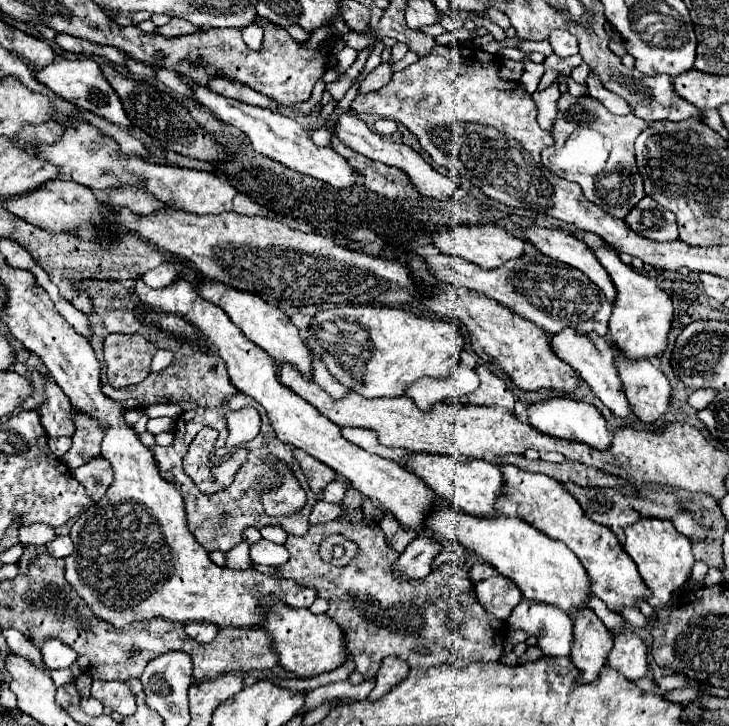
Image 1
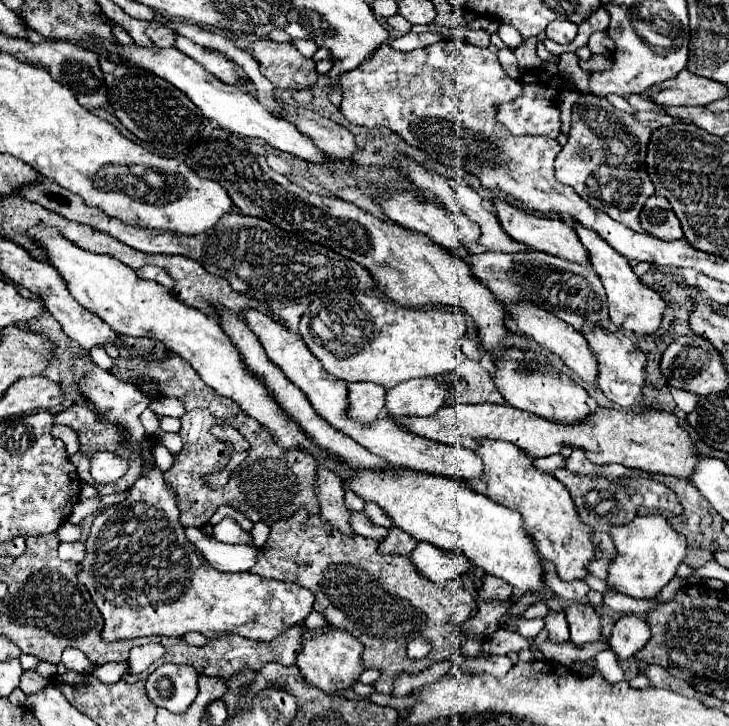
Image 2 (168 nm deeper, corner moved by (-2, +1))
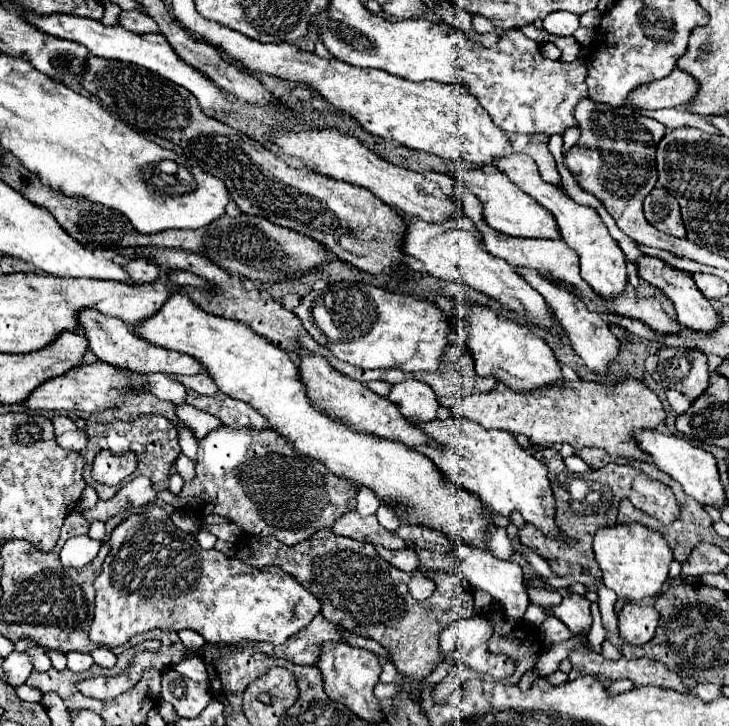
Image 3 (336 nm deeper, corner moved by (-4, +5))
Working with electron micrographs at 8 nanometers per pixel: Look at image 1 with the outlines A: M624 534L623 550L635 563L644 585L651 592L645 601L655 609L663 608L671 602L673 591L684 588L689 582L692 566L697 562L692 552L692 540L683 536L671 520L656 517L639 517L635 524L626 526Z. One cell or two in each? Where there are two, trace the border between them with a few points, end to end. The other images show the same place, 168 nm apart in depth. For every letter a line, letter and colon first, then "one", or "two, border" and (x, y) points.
A: one

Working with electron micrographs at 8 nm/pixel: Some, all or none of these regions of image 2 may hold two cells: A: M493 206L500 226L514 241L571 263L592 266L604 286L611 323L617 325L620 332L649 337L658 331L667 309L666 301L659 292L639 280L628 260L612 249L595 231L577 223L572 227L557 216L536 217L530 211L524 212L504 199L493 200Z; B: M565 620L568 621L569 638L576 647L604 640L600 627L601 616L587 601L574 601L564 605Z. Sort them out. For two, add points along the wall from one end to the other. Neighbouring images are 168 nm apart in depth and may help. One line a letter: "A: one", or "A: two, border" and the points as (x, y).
A: two, border (573, 227), (576, 236), (586, 250), (590, 264)
B: one

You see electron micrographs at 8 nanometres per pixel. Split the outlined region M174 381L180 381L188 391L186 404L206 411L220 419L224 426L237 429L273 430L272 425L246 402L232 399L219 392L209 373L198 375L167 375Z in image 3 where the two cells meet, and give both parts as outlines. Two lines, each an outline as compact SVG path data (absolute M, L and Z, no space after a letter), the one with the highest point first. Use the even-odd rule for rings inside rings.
M199 373L198 375L167 375L174 381L180 381L187 391L194 390L197 393L213 397L219 392L218 386L212 381L209 373Z
M190 390L187 393L186 404L217 417L224 426L237 429L273 430L272 425L259 411L246 402L227 397L222 392L217 392L213 397L207 397Z

